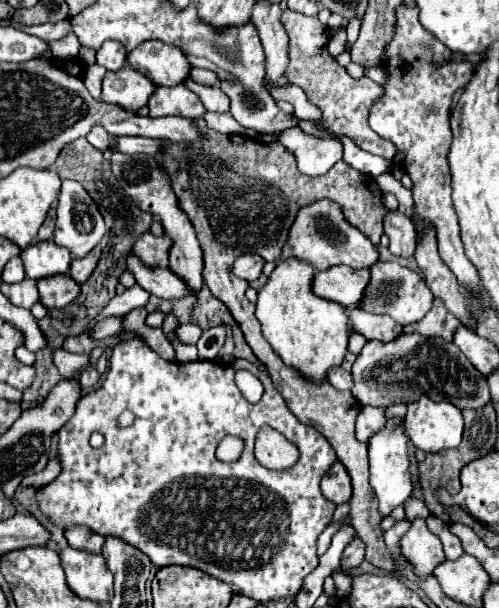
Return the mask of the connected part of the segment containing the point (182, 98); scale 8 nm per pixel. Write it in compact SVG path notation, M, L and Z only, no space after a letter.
M156 87L154 95L148 99L150 117L164 117L164 115L178 115L188 119L198 119L204 115L202 101L186 87Z

